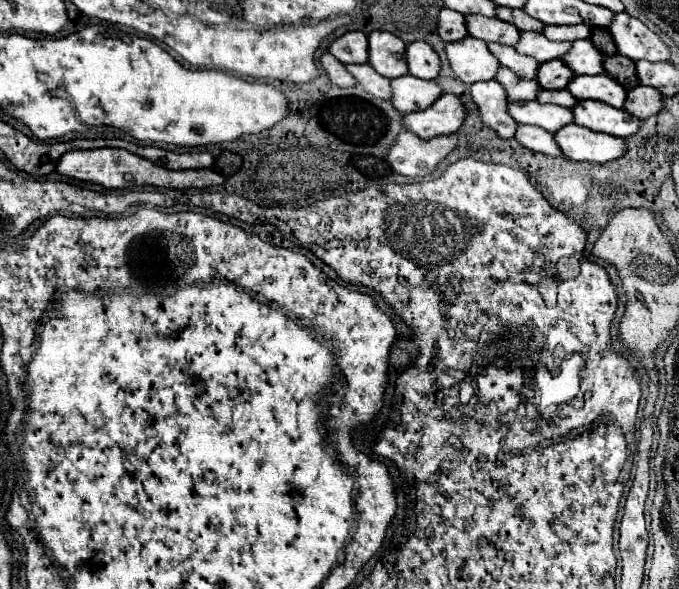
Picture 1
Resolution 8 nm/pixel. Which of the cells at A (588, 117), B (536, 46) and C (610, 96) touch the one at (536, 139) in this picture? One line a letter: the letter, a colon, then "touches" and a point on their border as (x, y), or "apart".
A: apart
B: apart
C: apart

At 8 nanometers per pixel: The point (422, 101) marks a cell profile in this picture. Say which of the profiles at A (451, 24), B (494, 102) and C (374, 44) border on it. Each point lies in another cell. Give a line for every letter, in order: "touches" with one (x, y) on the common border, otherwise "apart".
A: apart
B: apart
C: touches (399, 76)

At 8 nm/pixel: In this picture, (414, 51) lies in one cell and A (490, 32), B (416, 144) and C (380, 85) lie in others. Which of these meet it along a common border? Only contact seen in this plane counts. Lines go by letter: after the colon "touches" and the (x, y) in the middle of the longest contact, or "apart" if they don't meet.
A: apart
B: apart
C: apart

